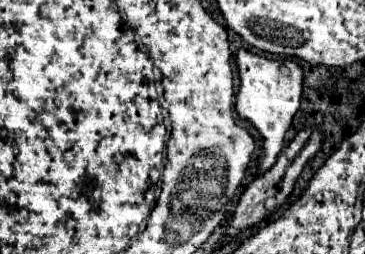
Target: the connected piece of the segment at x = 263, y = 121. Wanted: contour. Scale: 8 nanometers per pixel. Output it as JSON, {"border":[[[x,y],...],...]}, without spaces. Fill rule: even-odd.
{"border":[[[238,49],[236,65],[238,65],[238,73],[240,73],[236,111],[240,117],[250,121],[264,137],[264,161],[258,167],[258,173],[264,173],[276,161],[276,157],[282,149],[282,143],[284,143],[284,135],[290,129],[294,113],[300,107],[304,71],[294,59],[284,59],[284,61],[268,59],[264,55],[252,53],[248,49]]]}

